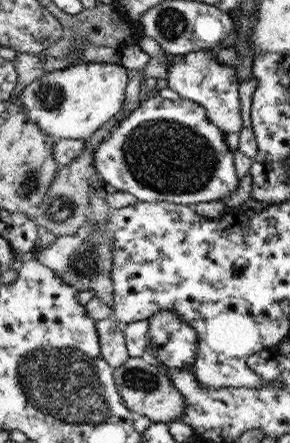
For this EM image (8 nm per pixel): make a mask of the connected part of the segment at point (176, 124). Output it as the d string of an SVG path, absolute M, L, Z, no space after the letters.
M155 92L146 101L140 103L140 106L134 112L130 113L121 123L118 123L115 129L112 129L111 133L99 144L93 156L93 160L95 160L93 162L93 168L101 176L100 178L102 178L103 182L111 184L116 191L132 194L138 201L184 204L184 206L193 208L193 206L203 202L224 202L226 198L232 197L233 193L237 191L240 180L238 180L238 176L236 175L233 153L234 151L226 144L225 132L207 116L207 111L203 105L198 104L196 101L185 99L184 97L180 97L177 100L169 100L160 97Z

